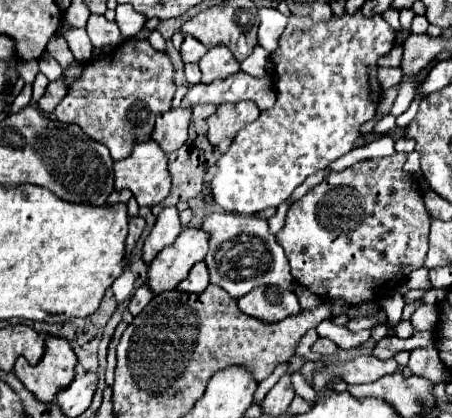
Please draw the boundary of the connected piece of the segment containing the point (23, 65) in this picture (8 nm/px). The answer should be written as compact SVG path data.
M19 60L17 63L17 69L18 69L20 77L26 83L32 83L36 75L40 71L38 61L36 60L32 60L32 61Z

